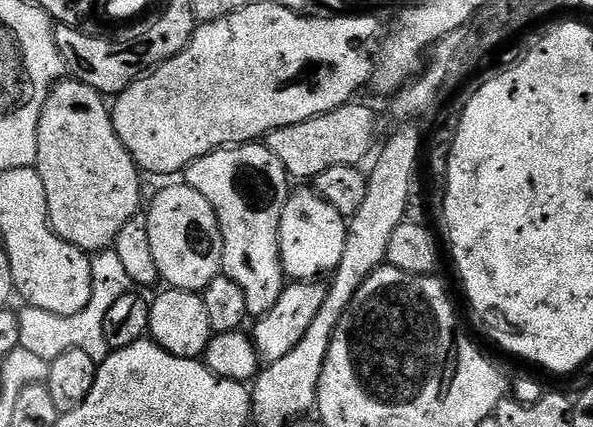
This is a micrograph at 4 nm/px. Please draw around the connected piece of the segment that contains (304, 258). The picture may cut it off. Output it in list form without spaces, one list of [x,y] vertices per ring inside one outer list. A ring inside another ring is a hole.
[[[313,189],[307,191],[292,190],[285,201],[285,209],[281,213],[279,226],[279,252],[283,262],[283,273],[291,281],[315,281],[326,273],[334,272],[341,261],[341,253],[345,253],[345,237],[347,236],[348,220],[329,201],[325,201]]]

